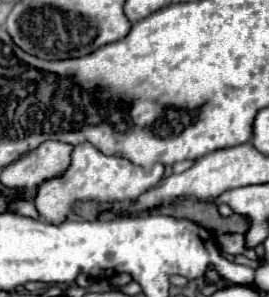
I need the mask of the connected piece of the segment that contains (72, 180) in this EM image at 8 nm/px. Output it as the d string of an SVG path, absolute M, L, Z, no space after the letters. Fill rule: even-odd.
M81 144L71 152L71 164L63 176L43 180L37 186L37 194L33 202L41 220L59 226L73 212L73 206L77 200L95 200L95 202L137 200L145 190L151 190L153 186L157 186L161 178L163 178L161 164L155 164L149 172L145 172L141 166L135 166L125 158L103 156L97 148L89 144Z

